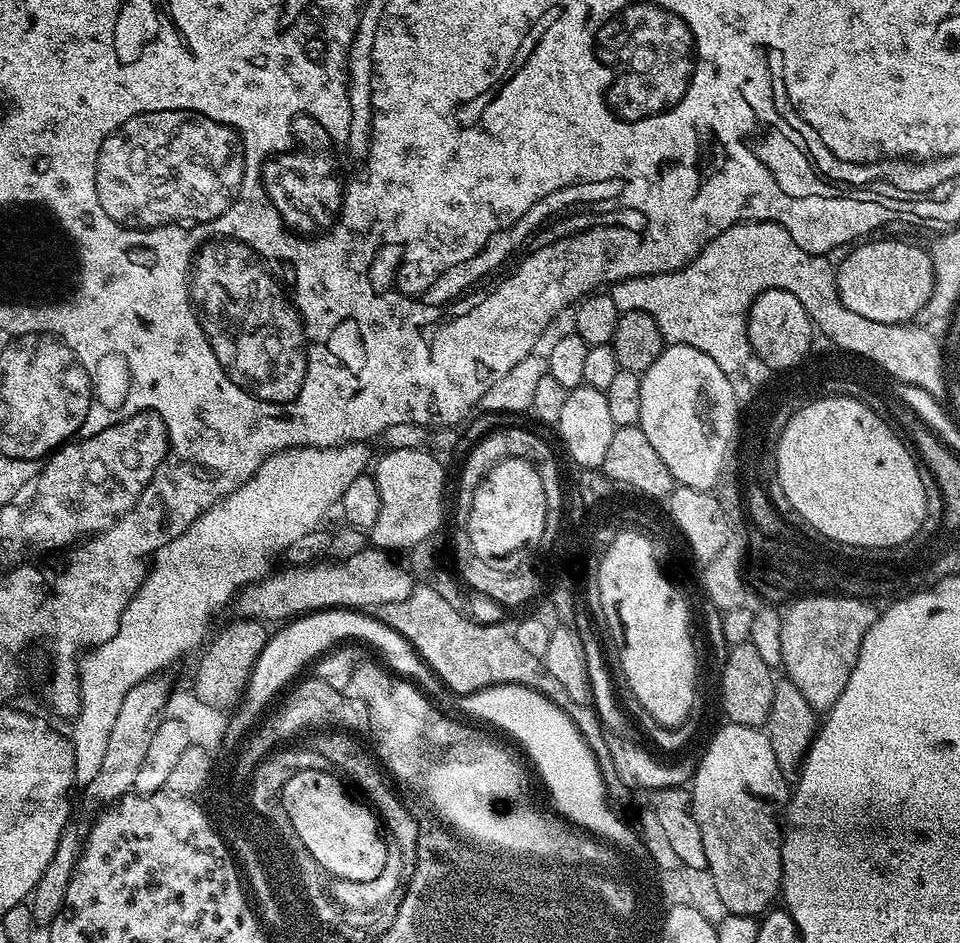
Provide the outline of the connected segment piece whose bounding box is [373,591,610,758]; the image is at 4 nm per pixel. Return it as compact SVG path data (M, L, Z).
M428 591L416 592L416 596L407 603L388 603L387 607L376 608L373 618L411 642L416 655L450 691L461 692L461 697L467 698L473 692L484 692L497 684L521 684L523 688L533 688L557 704L572 719L586 746L590 746L596 757L609 755L609 745L604 745L606 732L595 707L574 702L574 698L570 698L570 694L566 694L566 690L562 690L562 686L550 678L543 663L527 656L522 646L518 646L515 635L509 629L507 632L503 623L483 624L472 621L467 615L458 617L452 607L448 608L440 600L440 596Z

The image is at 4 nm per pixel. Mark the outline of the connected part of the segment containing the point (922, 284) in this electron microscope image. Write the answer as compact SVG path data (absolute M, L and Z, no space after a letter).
M866 240L839 263L840 290L850 312L872 322L900 320L910 316L930 290L930 254L923 247L902 240Z

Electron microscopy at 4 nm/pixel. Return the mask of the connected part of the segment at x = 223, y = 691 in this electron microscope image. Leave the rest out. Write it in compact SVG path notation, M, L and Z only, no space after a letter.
M243 619L236 623L238 624L230 625L214 637L212 645L199 653L200 665L196 668L194 688L208 704L231 704L239 696L241 684L252 675L252 668L258 662L258 654L262 654L268 641L269 629L264 629L267 627L261 621Z

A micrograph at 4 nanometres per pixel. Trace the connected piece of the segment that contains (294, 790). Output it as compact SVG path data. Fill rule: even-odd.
M309 766L296 771L280 791L285 812L303 846L331 877L351 883L377 880L390 851L380 837L377 813L359 799L351 800L341 781L328 772L315 772Z

